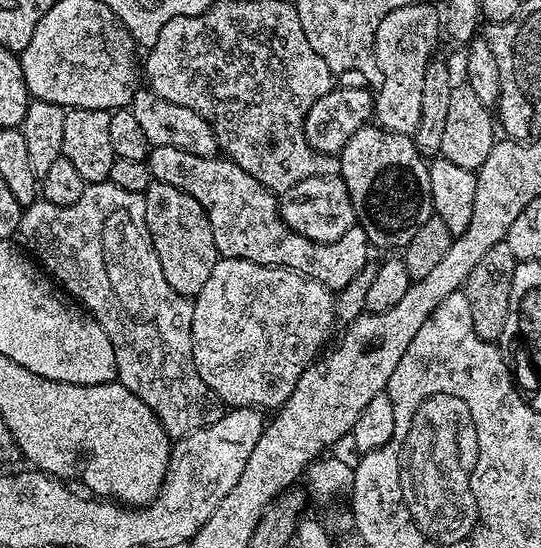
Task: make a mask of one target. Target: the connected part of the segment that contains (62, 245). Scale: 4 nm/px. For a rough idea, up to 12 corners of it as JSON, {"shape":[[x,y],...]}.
{"shape":[[143,194],[41,198],[18,235],[102,325],[119,383],[178,440],[222,404],[192,356]]}

